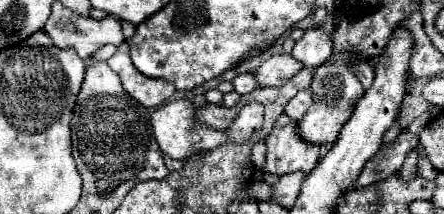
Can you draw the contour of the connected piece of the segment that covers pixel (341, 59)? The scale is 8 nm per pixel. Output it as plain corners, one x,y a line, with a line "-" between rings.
334,51
332,61
326,61
324,65
316,67
312,85
310,85
314,91
314,105
304,115
304,119
298,121
302,139
312,141
312,143
334,143
336,141
342,125
350,119
356,101
364,95
364,87
356,75
358,63
362,61
370,61
370,59
362,59
358,53
350,53
350,51

